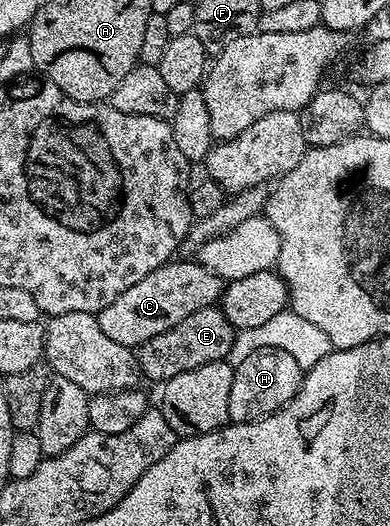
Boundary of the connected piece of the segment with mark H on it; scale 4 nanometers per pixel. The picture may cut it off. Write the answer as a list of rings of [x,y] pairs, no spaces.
[[[261,348],[249,352],[245,360],[234,363],[233,385],[229,391],[231,422],[255,422],[258,418],[277,412],[299,391],[305,371],[281,348]]]

